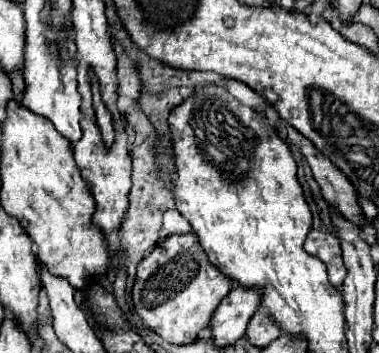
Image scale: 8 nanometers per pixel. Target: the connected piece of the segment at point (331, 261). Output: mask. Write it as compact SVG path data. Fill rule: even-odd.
M311 230L305 238L305 246L303 246L309 254L317 256L321 262L325 262L327 272L329 272L329 282L333 286L341 286L345 276L347 276L347 268L343 264L341 258L341 244L339 238L331 232L323 232L323 230Z

